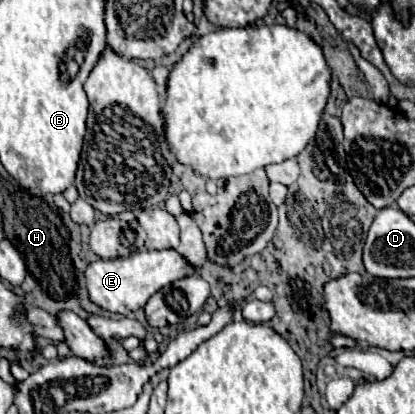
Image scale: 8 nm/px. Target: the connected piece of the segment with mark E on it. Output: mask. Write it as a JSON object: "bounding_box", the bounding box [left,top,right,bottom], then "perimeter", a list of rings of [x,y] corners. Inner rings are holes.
{"bounding_box":[85,250,195,314],"perimeter":[[[159,250],[159,252],[133,252],[127,258],[91,262],[85,270],[85,280],[89,300],[93,304],[115,314],[125,314],[127,310],[143,308],[149,296],[155,294],[159,288],[175,280],[181,280],[189,274],[195,274],[195,268],[191,268],[183,260],[183,256],[179,256],[177,250]]]}

